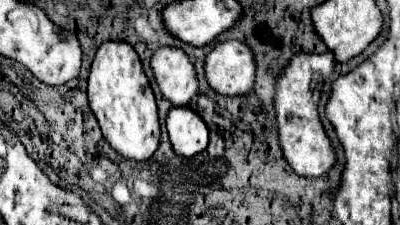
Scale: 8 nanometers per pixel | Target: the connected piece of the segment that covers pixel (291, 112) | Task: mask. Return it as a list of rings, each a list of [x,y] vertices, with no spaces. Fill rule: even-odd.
[[[329,52],[325,54],[297,54],[293,56],[285,70],[275,78],[275,126],[279,134],[279,144],[283,148],[283,158],[287,164],[305,178],[323,176],[335,162],[335,152],[321,126],[317,104],[321,92],[321,78],[327,78],[335,70],[335,60]]]

